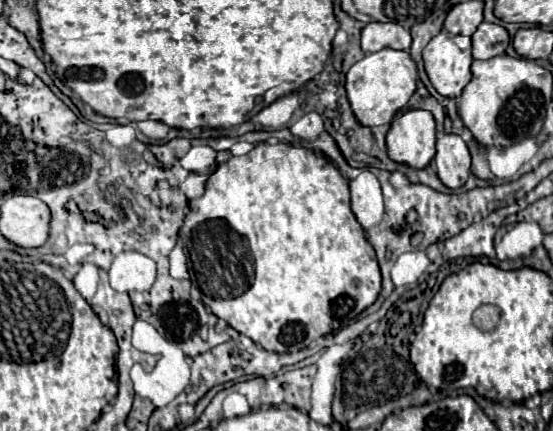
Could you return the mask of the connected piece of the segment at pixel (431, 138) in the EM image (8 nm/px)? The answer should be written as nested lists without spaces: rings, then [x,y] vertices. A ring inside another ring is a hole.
[[[417,109],[397,115],[387,133],[389,157],[421,171],[435,157],[435,135],[435,119],[429,111]]]

